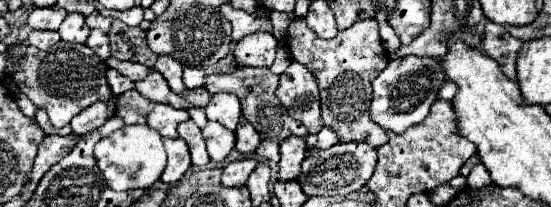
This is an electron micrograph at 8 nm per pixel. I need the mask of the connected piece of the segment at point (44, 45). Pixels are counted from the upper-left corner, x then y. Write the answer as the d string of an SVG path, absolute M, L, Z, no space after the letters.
M30 31L28 35L28 43L38 49L48 49L58 41L60 41L58 31Z

